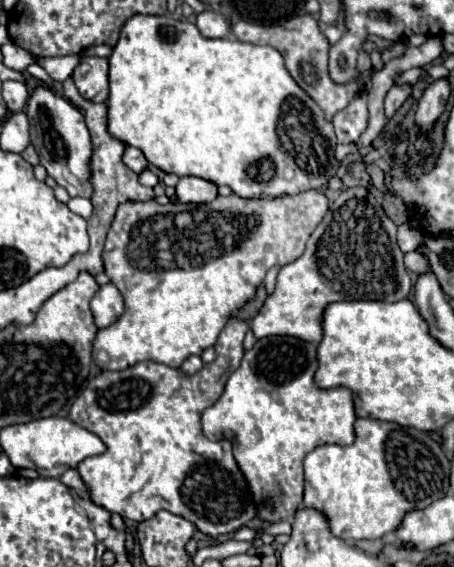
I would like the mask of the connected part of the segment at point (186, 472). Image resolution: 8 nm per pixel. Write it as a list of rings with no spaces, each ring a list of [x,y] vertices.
[[[230,318],[214,346],[218,358],[210,364],[204,364],[202,370],[192,376],[182,374],[182,370],[176,370],[164,364],[140,362],[132,368],[118,370],[118,372],[104,370],[102,374],[92,378],[88,388],[72,404],[70,420],[98,434],[102,442],[108,446],[104,454],[86,458],[84,462],[78,464],[78,472],[86,482],[86,486],[90,488],[90,496],[94,504],[104,506],[108,512],[118,512],[122,518],[128,518],[134,522],[144,522],[152,518],[158,510],[168,510],[176,516],[186,518],[196,526],[198,532],[208,534],[212,538],[220,534],[236,532],[238,528],[242,528],[244,524],[256,518],[252,492],[248,490],[248,482],[244,474],[240,474],[240,468],[236,466],[236,460],[232,456],[232,442],[226,440],[226,454],[224,454],[222,442],[208,440],[202,434],[202,426],[200,426],[202,412],[208,406],[216,404],[228,376],[240,366],[240,360],[244,354],[242,340],[246,330],[248,330],[248,324],[244,320]]]

